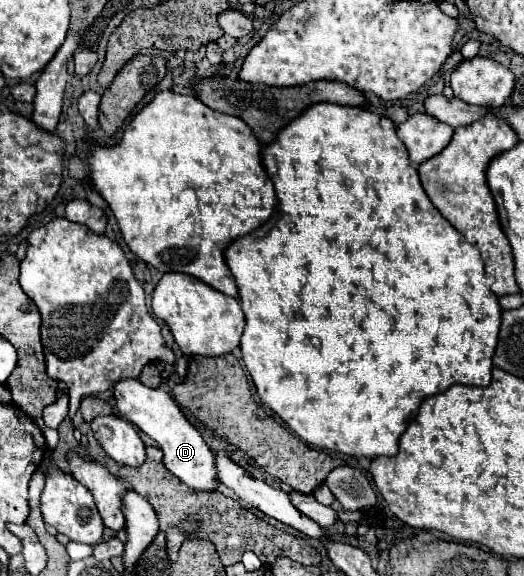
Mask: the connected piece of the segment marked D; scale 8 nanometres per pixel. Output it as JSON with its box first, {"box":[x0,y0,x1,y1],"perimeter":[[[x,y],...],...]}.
{"box":[114,379,220,491],"perimeter":[[[124,379],[122,383],[116,383],[114,387],[116,407],[122,417],[126,417],[130,423],[138,425],[150,439],[154,439],[162,453],[164,453],[164,465],[166,469],[176,475],[184,485],[188,485],[194,491],[216,491],[220,481],[216,475],[216,463],[214,453],[202,439],[202,435],[190,425],[190,421],[184,417],[176,401],[160,389],[150,389],[134,379]]]}

